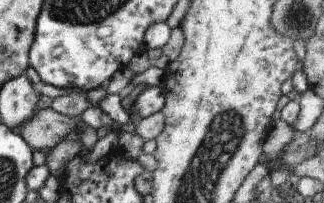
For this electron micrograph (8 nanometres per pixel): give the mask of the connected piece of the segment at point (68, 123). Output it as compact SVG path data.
M45 107L20 125L20 136L33 151L47 151L55 148L64 137L76 137L76 126L79 126L80 121L79 118Z

